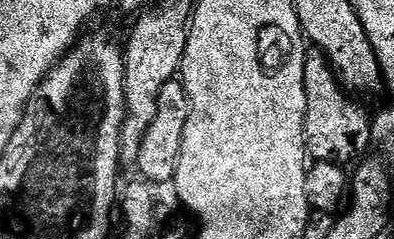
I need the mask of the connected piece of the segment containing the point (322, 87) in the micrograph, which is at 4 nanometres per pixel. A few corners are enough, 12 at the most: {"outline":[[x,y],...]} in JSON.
{"outline":[[305,52],[305,149],[349,165],[373,120],[324,53]]}

